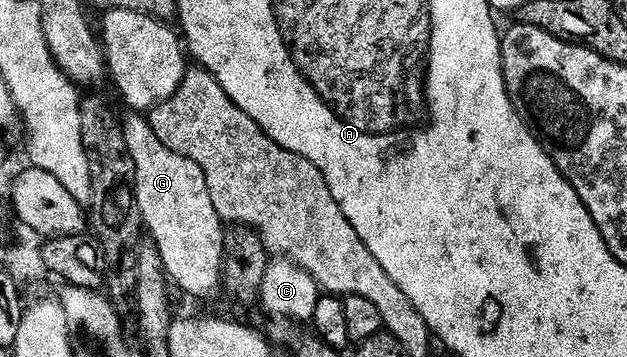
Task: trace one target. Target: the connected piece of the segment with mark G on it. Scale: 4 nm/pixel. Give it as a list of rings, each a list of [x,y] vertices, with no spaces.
[[[130,112],[126,116],[122,125],[134,162],[136,206],[145,231],[158,248],[171,283],[190,296],[208,296],[219,290],[223,281],[226,226],[214,209],[205,173],[194,160],[171,152],[162,144],[141,113]]]

